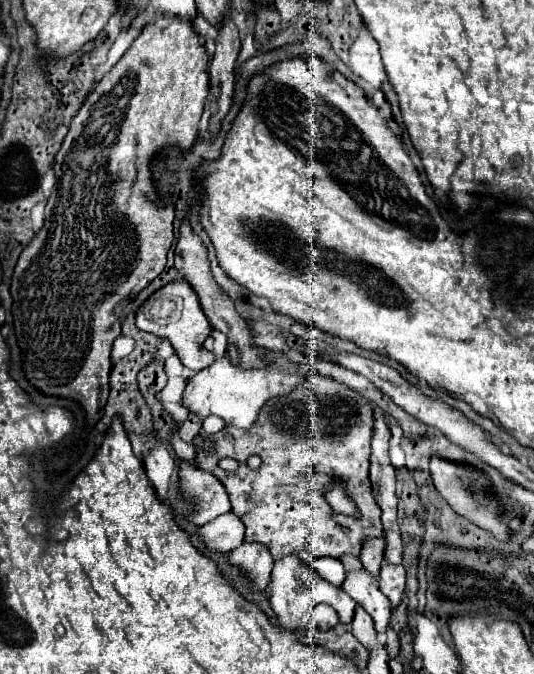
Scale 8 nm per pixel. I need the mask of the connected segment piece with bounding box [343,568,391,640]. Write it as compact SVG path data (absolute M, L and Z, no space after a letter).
M363 568L359 572L349 572L343 582L343 590L359 606L363 606L365 612L369 612L369 616L373 616L373 624L379 634L379 640L383 640L385 628L389 624L389 616L391 616L391 606L387 596L381 594L377 586L379 586L379 580L371 578L371 574Z

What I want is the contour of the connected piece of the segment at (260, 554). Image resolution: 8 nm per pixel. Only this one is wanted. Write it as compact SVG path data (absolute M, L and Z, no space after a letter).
M245 542L229 552L229 564L251 578L253 592L265 592L271 580L273 558L263 544Z

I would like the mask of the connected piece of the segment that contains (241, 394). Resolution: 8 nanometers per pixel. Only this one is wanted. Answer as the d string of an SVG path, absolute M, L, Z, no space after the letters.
M269 352L269 366L261 370L241 370L237 366L231 366L229 356L217 356L215 364L209 368L197 372L193 378L189 378L181 404L187 406L191 412L195 412L201 420L215 414L225 420L225 424L237 426L237 428L251 428L257 420L257 414L261 406L273 396L287 394L289 390L297 388L305 378L309 370L315 370L317 366L305 366L291 362L281 352Z

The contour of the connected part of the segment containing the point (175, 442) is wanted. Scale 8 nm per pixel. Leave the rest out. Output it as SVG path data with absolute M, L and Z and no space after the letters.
M179 436L171 438L171 446L175 450L175 454L183 460L189 460L189 462L195 462L195 448L191 444L185 444Z

